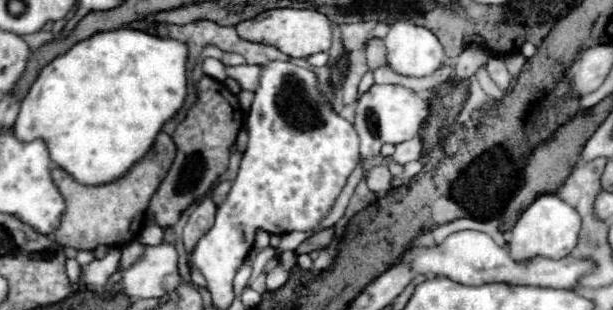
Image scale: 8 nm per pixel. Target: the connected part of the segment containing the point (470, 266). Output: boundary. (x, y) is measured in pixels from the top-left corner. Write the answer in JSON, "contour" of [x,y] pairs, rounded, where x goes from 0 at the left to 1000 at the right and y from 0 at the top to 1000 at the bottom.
{"contour":[[[747,745],[737,752],[724,784],[708,797],[672,797],[649,842],[666,855],[679,887],[724,887],[737,906],[757,919],[790,919],[790,913],[829,913],[829,919],[868,919],[868,926],[933,926],[949,887],[969,868],[966,842],[946,835],[940,823],[927,823],[914,842],[871,829],[861,842],[838,842],[829,810],[812,797],[803,765],[783,745]]]}

